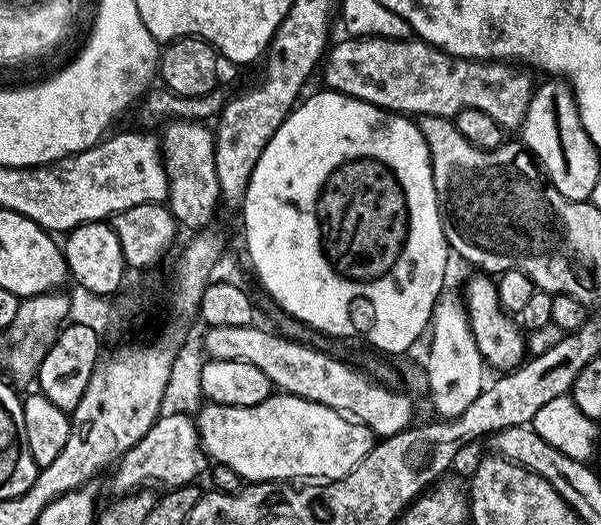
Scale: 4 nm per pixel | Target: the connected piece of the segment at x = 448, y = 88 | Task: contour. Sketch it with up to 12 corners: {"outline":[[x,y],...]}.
{"outline":[[348,36],[325,90],[394,114],[523,127],[533,75],[415,36]]}

